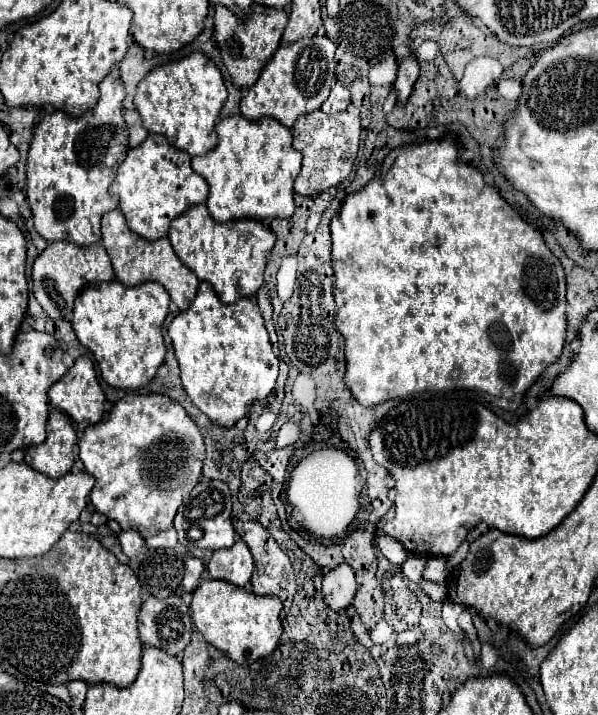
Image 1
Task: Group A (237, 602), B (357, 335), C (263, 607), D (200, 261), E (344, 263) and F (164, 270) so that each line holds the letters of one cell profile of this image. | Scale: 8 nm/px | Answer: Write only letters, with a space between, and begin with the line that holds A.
A C
B E
D
F

